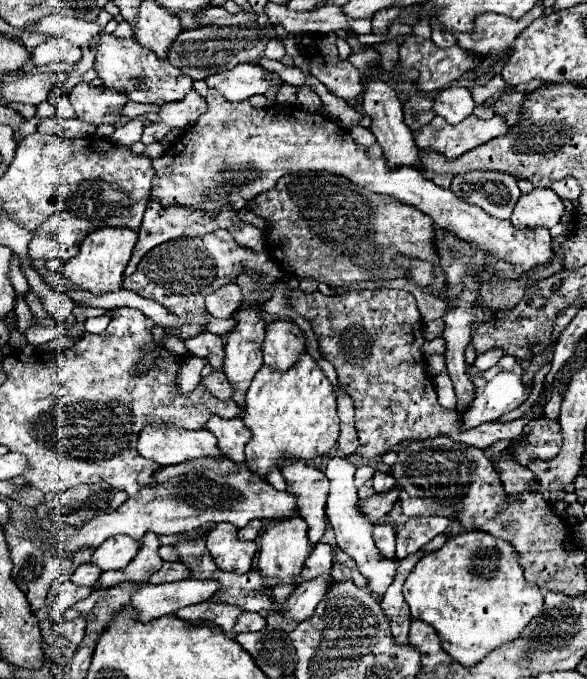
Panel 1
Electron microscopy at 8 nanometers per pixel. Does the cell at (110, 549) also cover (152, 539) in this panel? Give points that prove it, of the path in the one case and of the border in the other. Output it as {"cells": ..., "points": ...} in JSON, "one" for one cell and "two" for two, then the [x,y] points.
{"cells":"two","points":[[102,572],[119,571],[126,568],[127,564],[130,564],[131,560],[134,560],[135,556],[139,553],[142,541]]}

